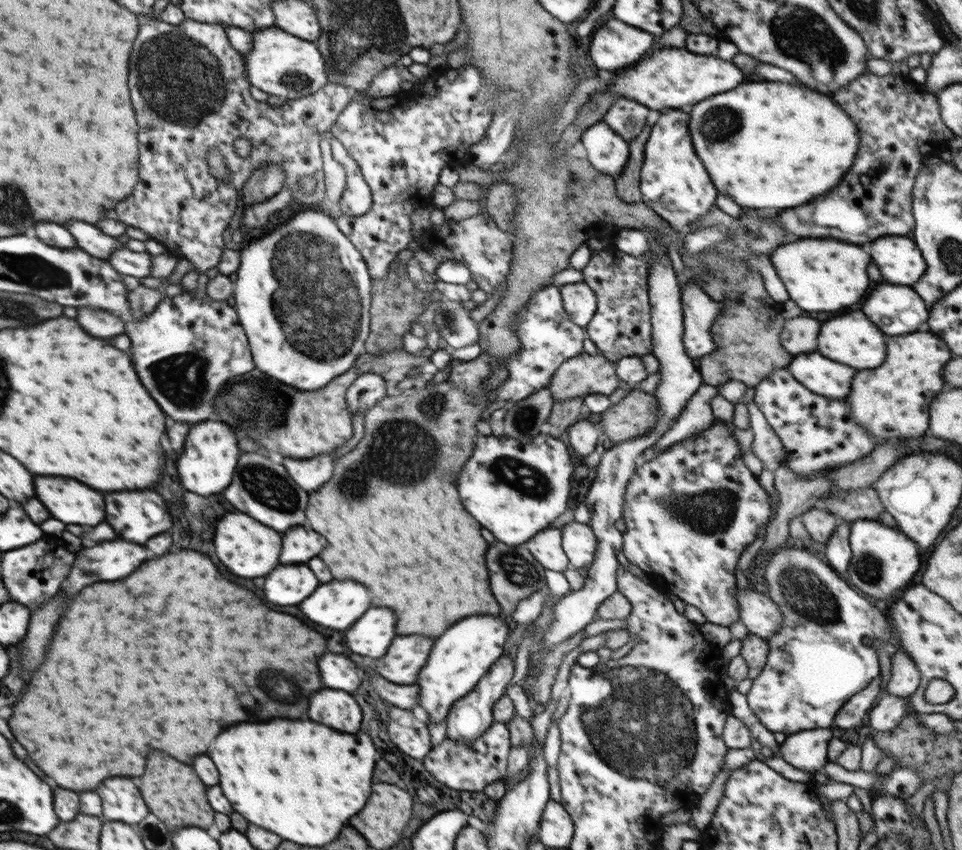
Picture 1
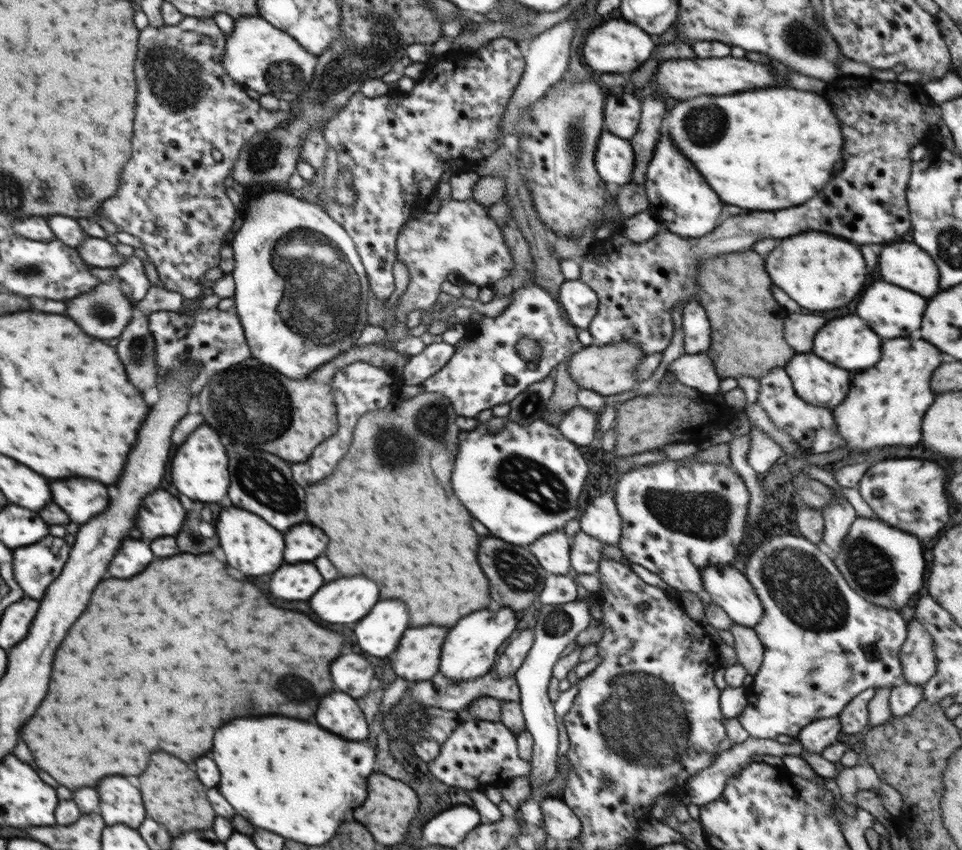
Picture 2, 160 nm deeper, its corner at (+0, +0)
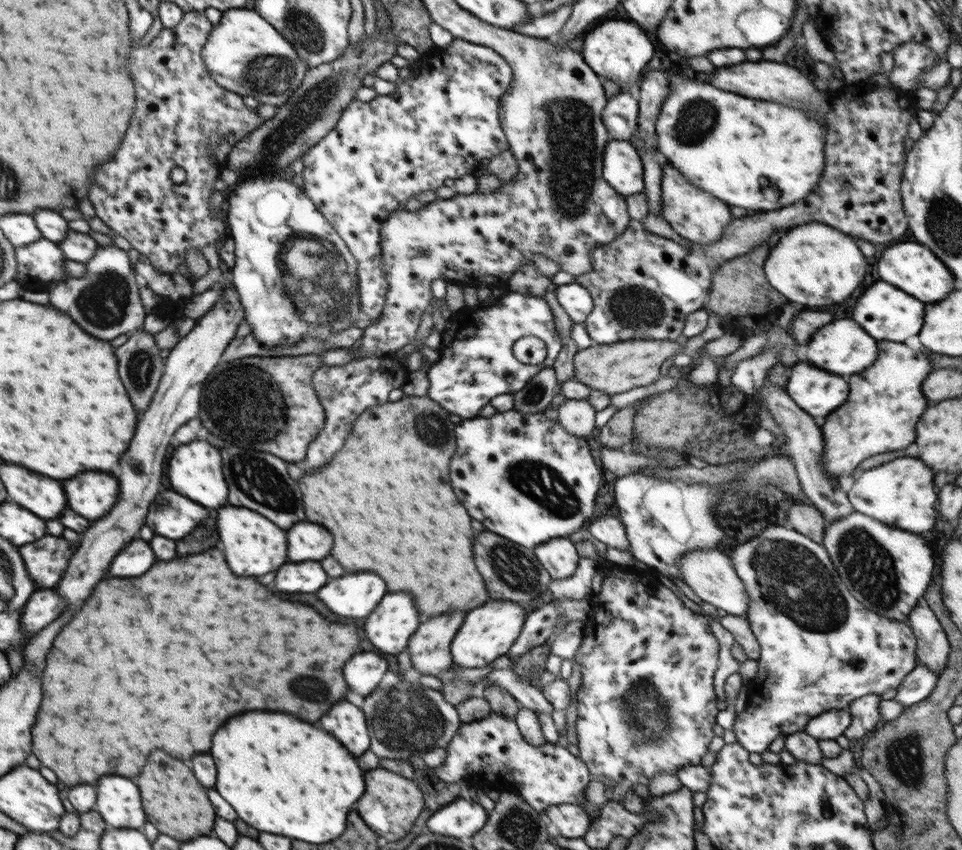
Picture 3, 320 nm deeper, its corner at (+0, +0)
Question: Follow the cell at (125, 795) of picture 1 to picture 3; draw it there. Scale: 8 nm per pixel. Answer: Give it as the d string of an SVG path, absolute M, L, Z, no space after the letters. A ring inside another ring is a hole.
M104 776L98 782L96 812L114 828L142 828L146 814L134 782L122 776Z

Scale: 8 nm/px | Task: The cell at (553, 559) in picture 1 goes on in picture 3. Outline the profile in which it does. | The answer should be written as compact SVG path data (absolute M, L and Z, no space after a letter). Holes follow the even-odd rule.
M568 537L551 538L534 550L538 560L553 580L570 578L577 569L580 556Z

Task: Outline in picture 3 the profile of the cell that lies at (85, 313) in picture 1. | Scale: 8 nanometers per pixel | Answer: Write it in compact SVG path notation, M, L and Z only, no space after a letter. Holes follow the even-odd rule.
M115 244L102 245L96 249L94 256L85 262L85 267L87 271L84 276L80 278L68 277L48 292L52 306L66 312L82 330L86 330L88 334L92 334L100 340L114 340L121 334L130 334L137 329L142 329L148 314L140 298L139 277L133 269L129 254Z

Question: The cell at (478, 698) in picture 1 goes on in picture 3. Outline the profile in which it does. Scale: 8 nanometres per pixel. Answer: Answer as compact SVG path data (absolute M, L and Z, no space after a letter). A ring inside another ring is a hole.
M554 602L548 603L527 614L525 623L514 645L506 654L510 660L520 658L536 646L545 645L552 637L553 628L557 625L557 610Z

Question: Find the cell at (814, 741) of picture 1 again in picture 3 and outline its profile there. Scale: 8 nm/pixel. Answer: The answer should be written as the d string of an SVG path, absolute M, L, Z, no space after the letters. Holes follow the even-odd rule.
M848 709L830 710L811 718L805 731L818 740L835 740L850 726L852 715Z

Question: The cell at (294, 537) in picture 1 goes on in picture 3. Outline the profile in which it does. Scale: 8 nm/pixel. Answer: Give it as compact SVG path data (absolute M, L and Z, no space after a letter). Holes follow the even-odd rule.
M294 524L288 532L288 558L292 562L304 562L304 560L322 560L330 554L332 548L332 536L324 526L316 524Z

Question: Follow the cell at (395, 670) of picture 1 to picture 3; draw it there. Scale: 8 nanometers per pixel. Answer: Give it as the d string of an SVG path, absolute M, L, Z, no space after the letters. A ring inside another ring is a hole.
M456 610L454 614L442 614L422 622L406 648L412 668L422 675L436 677L450 669L453 666L450 644L464 622L464 616L466 612Z

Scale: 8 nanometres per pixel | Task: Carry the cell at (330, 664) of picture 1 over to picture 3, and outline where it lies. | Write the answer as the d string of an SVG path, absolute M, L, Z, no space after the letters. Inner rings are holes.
M364 652L364 654L354 654L354 658L346 662L344 678L352 692L366 696L372 690L376 690L386 670L388 670L388 662L380 654Z

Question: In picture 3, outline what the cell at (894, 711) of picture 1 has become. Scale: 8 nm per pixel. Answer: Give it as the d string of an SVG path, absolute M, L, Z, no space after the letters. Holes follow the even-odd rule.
M917 664L916 669L904 677L894 700L904 708L923 702L934 692L939 676L936 672L932 672L928 666Z

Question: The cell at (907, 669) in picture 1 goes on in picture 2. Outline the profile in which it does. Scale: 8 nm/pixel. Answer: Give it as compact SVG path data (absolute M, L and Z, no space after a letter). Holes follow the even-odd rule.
M912 619L907 624L907 640L900 649L903 682L924 685L936 675L936 656L934 656L934 639L924 624Z

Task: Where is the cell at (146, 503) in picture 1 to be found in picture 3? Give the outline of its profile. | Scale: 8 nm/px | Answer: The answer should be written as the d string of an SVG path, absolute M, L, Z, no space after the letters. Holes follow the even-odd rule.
M168 490L152 502L146 524L154 530L154 534L178 540L202 524L208 514L210 512L204 506Z

